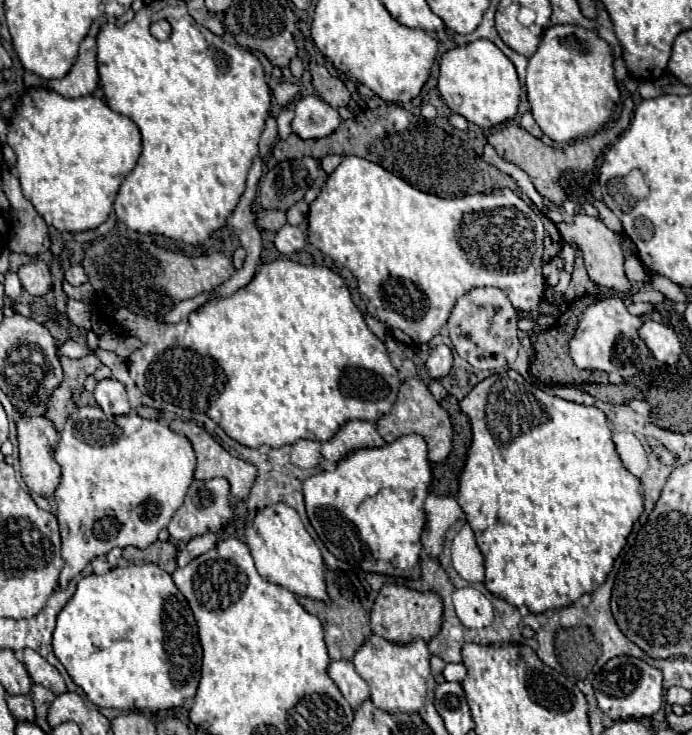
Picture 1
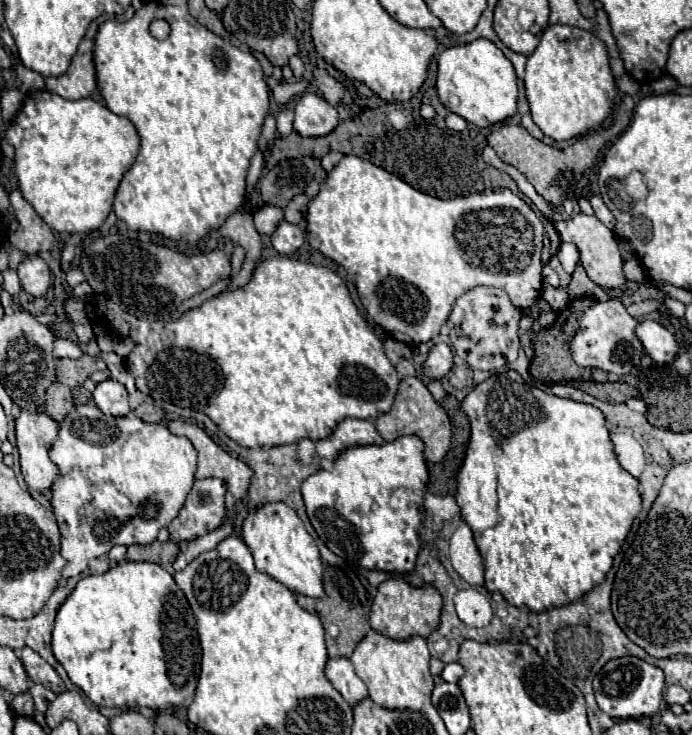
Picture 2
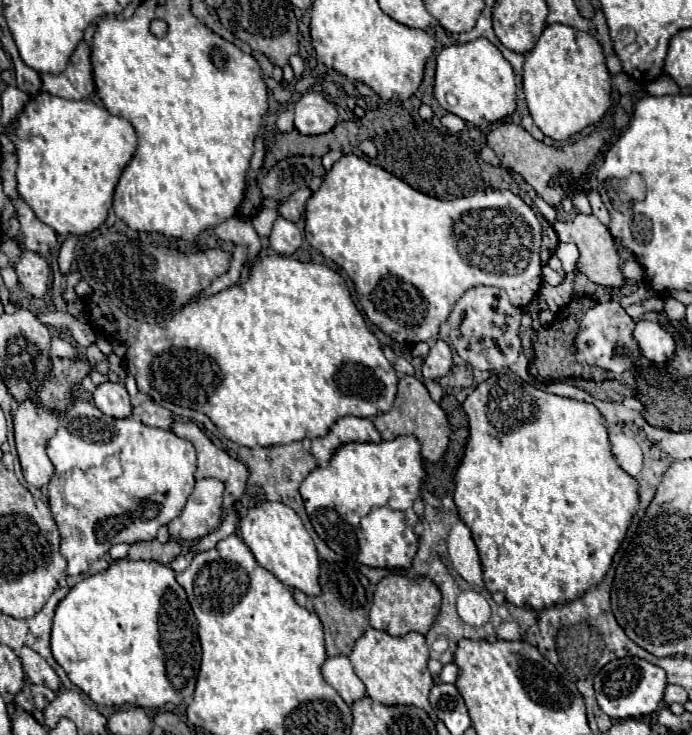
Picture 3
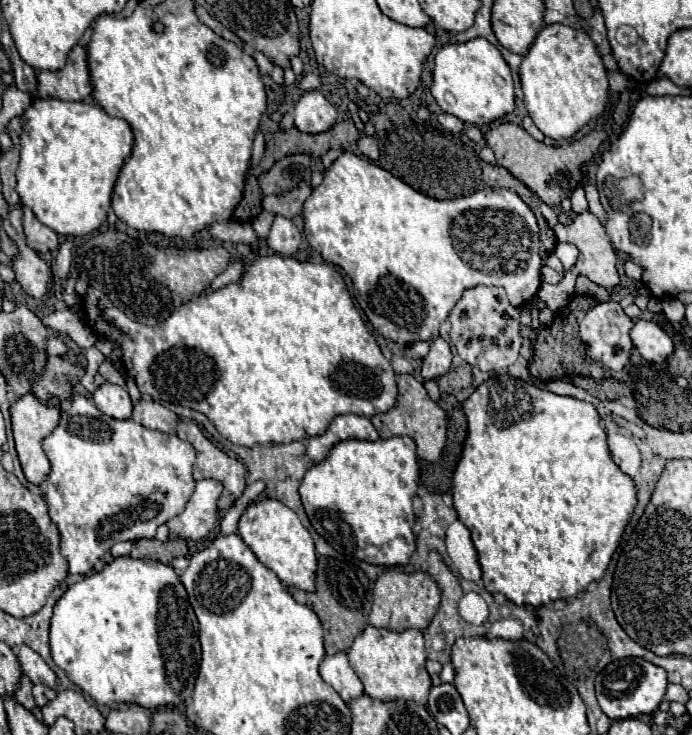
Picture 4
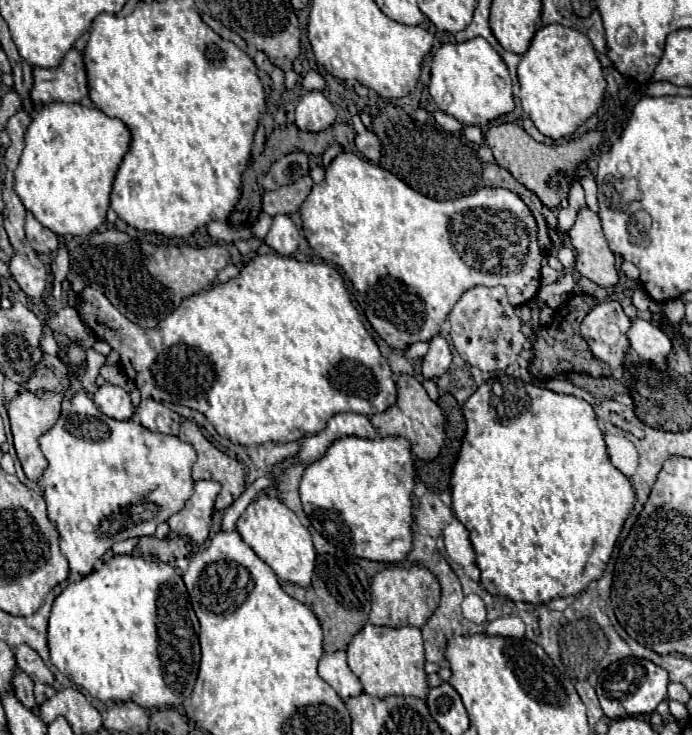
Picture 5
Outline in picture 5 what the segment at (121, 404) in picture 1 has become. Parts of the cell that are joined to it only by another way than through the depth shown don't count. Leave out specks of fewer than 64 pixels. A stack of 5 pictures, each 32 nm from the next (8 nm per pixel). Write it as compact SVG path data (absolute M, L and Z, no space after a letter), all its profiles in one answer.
M104 384L94 394L96 406L114 420L130 420L134 416L134 406L130 402L130 396L120 386Z

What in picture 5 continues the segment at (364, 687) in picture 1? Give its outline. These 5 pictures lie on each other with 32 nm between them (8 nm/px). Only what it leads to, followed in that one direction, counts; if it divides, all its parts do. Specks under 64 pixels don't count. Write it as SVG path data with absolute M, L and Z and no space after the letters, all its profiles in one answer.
M344 650L324 654L320 658L320 664L318 664L318 674L322 680L326 680L336 690L336 694L342 700L362 692L360 680L354 676L354 672L346 664L346 652Z

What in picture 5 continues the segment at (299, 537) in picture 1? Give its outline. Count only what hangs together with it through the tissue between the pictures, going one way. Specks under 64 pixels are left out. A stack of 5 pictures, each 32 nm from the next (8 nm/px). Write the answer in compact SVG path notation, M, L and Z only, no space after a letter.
M262 492L244 510L244 514L240 516L236 524L236 530L242 536L242 540L248 546L252 546L252 550L274 570L274 574L280 580L286 580L286 582L292 582L304 588L310 586L310 578L314 572L314 560L316 560L312 536L300 524L298 516L282 500Z

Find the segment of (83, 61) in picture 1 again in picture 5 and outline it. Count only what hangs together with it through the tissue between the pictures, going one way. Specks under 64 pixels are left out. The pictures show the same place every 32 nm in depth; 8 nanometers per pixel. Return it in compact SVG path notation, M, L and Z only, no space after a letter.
M70 50L56 68L34 68L34 88L30 92L32 106L48 106L52 102L80 102L88 96L88 82L82 52Z

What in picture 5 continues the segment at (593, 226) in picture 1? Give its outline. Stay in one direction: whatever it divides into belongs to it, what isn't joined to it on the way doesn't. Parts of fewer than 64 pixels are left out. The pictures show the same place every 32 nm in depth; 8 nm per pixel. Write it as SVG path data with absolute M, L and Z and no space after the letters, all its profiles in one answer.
M588 206L580 208L574 228L568 232L570 244L576 248L576 270L598 286L614 286L618 282L614 254L610 252L600 218Z

